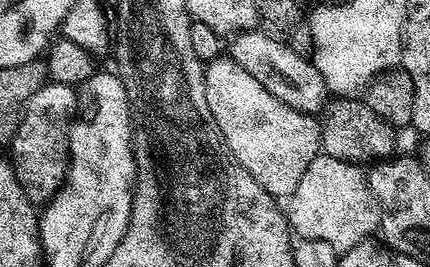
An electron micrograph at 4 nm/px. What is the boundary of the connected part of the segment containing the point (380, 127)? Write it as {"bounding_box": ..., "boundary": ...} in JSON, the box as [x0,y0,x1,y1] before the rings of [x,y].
{"bounding_box":[319,98,398,166],"boundary":[[[332,98],[325,103],[319,117],[320,147],[323,155],[364,166],[393,155],[397,151],[398,132],[391,124],[378,118],[363,99],[356,99],[360,98]]]}

